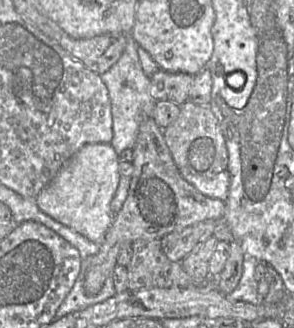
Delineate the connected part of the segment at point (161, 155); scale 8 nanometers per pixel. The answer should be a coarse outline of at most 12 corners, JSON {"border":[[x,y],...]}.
{"border":[[151,117],[139,126],[122,208],[87,271],[100,292],[123,247],[161,239],[225,202],[180,175]]}

